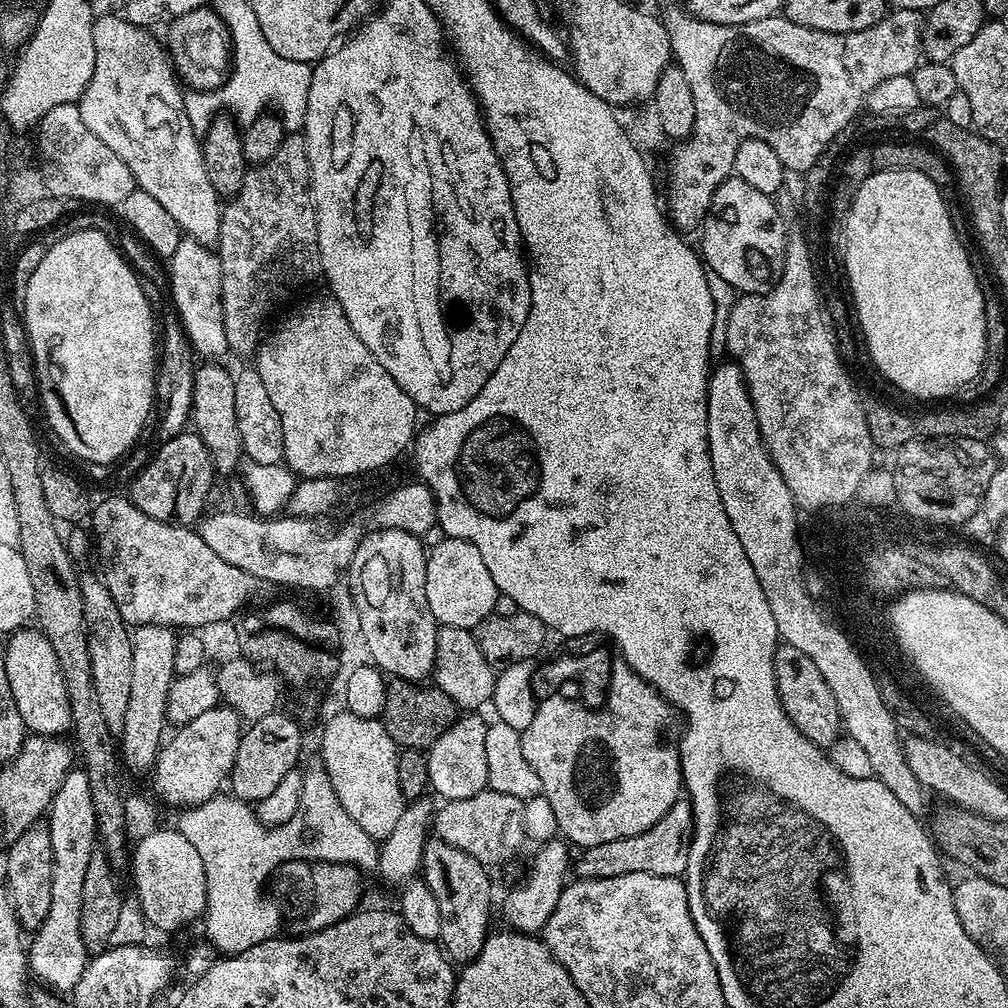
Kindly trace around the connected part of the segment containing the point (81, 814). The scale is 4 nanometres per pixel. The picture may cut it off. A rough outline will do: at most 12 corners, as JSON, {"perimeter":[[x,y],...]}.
{"perimeter":[[87,772],[46,813],[54,886],[27,945],[45,989],[71,994],[90,959],[82,889],[98,837]]}

